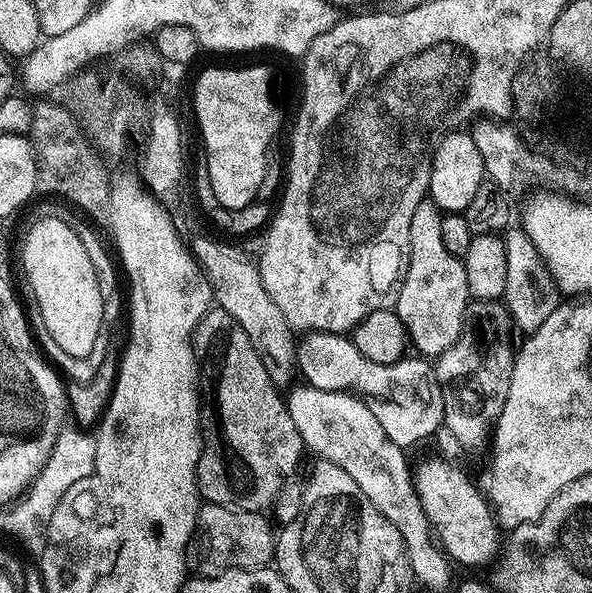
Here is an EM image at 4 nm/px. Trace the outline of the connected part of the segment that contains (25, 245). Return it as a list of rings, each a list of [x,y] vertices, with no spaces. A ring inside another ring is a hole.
[[[57,217],[35,222],[21,245],[21,265],[50,339],[67,356],[88,358],[97,348],[97,337],[103,332],[105,312],[95,267],[91,267],[87,247],[79,243],[72,224]]]

